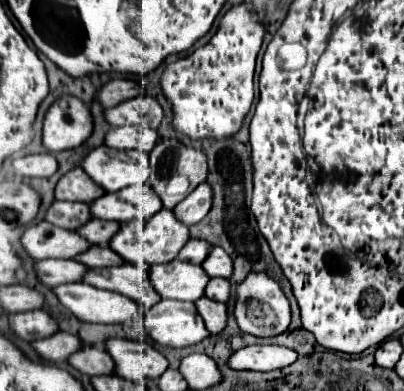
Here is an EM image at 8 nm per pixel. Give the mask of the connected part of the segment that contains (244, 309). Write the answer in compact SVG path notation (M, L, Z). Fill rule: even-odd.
M252 272L236 286L234 318L242 332L262 336L262 338L276 336L276 334L282 334L290 324L290 304L284 292L280 290L280 286L268 274Z

